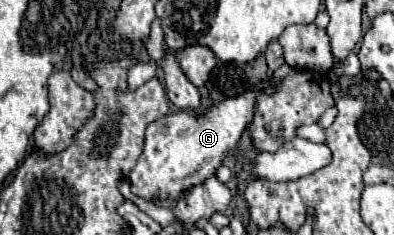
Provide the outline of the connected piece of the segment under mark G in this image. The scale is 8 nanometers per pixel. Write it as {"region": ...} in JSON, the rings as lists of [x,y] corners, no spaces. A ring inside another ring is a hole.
{"region":[[[262,82],[252,92],[246,92],[238,98],[226,98],[218,106],[198,112],[198,116],[192,112],[176,112],[152,122],[146,128],[144,152],[128,178],[132,192],[146,200],[176,200],[186,188],[200,184],[210,174],[214,174],[222,164],[222,158],[238,144],[242,132],[250,124],[254,114],[254,98],[262,90],[270,92],[266,82]]]}

